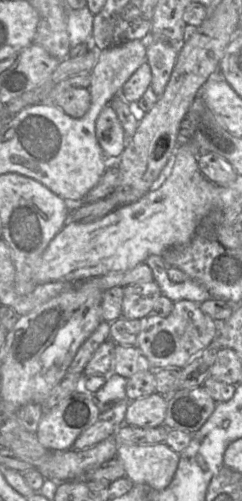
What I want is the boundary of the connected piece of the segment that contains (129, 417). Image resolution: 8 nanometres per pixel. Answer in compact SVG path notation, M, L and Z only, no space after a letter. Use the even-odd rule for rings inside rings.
M157 392L129 401L125 424L140 428L154 428L164 425L167 410L167 397Z

